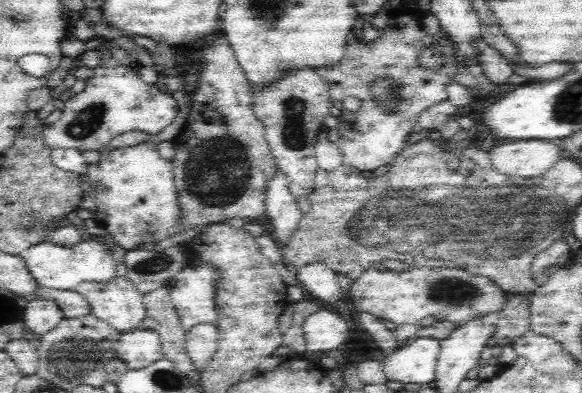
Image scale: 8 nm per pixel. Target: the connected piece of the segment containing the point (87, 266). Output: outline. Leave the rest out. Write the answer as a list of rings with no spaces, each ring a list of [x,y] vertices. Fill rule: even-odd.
[[[95,237],[89,240],[81,239],[69,246],[59,246],[49,241],[43,241],[23,250],[20,257],[25,261],[29,273],[37,280],[38,285],[50,290],[76,291],[77,286],[83,285],[85,282],[110,282],[115,278],[117,266],[109,249],[95,241]]]

